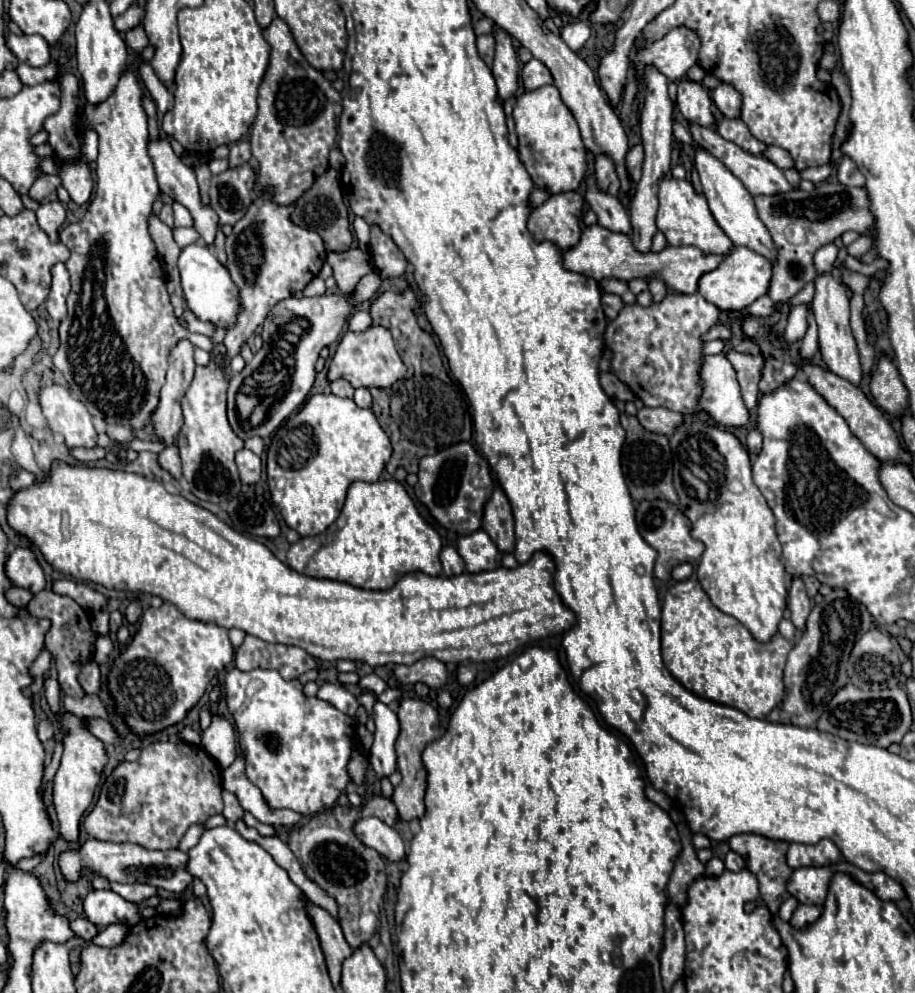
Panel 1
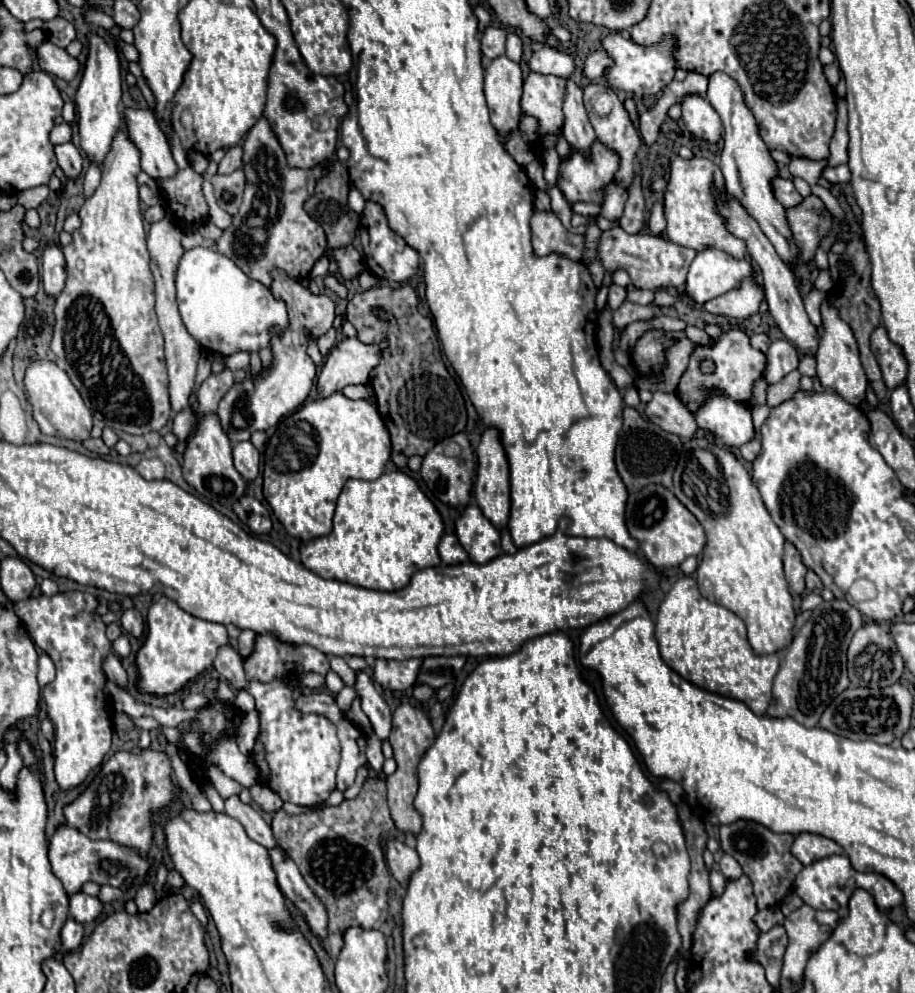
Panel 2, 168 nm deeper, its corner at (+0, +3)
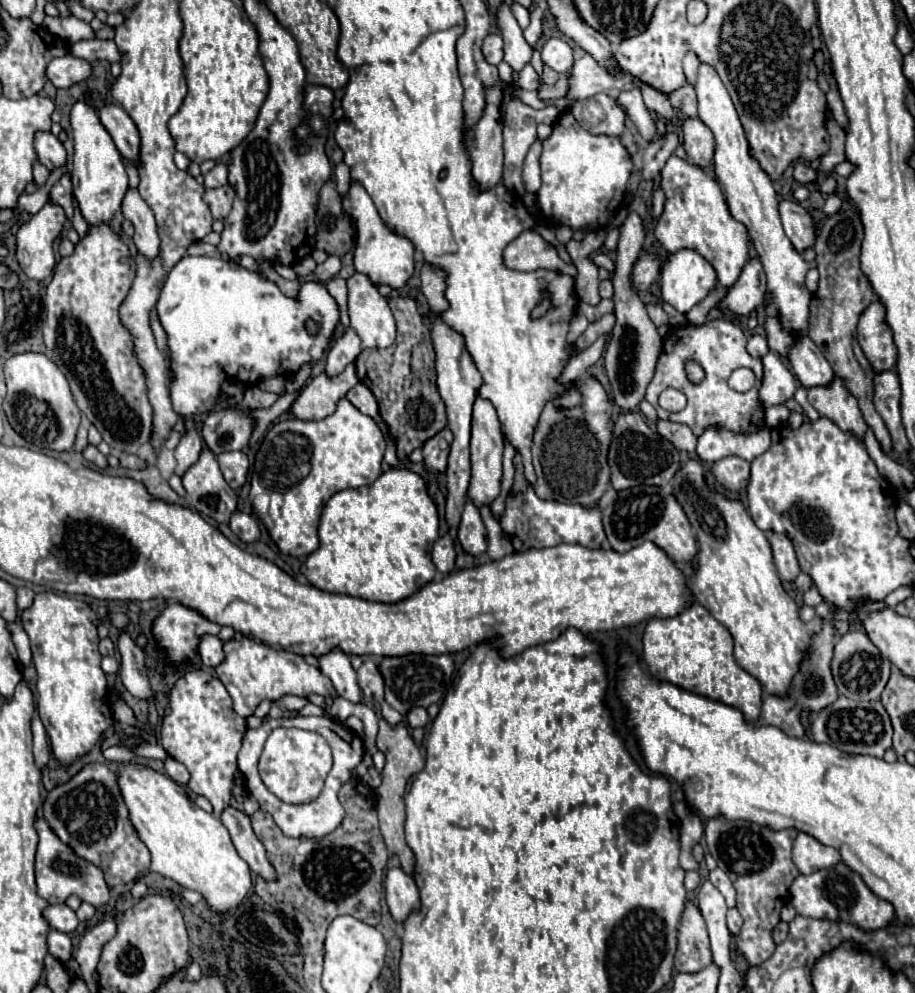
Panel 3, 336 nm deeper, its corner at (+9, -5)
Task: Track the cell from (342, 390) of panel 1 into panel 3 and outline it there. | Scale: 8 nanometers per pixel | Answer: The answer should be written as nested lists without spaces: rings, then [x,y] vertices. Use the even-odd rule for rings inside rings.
[[[357,382],[357,384],[347,392],[347,398],[349,398],[349,402],[351,402],[355,408],[359,408],[363,414],[367,414],[367,416],[371,416],[371,418],[375,418],[375,416],[379,414],[377,400],[375,400],[375,396],[369,392],[369,388],[365,388],[365,384]]]

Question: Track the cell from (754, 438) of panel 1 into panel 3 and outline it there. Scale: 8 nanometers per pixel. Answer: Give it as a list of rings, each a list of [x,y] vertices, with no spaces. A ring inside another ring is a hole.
[[[727,456],[713,462],[715,480],[731,492],[745,492],[749,484],[749,468],[751,464],[739,456]]]

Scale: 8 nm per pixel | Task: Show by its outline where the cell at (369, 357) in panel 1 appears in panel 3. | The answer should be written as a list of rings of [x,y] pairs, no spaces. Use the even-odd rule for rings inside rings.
[[[349,364],[337,378],[319,374],[291,404],[289,414],[299,420],[321,420],[335,412],[337,400],[343,398],[357,382],[357,370],[353,364]]]

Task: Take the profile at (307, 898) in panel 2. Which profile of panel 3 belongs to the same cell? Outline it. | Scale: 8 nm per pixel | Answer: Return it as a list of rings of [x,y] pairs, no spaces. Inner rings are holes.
[[[229,806],[221,812],[221,822],[223,826],[229,830],[231,840],[237,848],[237,854],[249,864],[251,872],[255,876],[263,876],[267,880],[275,878],[275,868],[269,864],[267,856],[265,856],[265,848],[259,842],[259,838],[253,834],[249,816],[243,814],[241,810]]]

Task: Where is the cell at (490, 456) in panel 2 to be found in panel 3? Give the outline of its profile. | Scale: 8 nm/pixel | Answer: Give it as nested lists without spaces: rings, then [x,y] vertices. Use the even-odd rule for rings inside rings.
[[[477,396],[473,404],[473,420],[471,420],[471,482],[469,482],[469,498],[473,504],[491,504],[501,492],[501,458],[503,458],[503,432],[497,412],[489,400],[481,400]]]

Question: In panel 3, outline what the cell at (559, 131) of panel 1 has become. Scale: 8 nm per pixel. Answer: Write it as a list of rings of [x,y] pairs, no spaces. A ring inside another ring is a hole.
[[[525,64],[525,68],[519,72],[517,84],[519,84],[523,90],[537,90],[537,86],[539,86],[539,74],[533,70],[531,64]]]

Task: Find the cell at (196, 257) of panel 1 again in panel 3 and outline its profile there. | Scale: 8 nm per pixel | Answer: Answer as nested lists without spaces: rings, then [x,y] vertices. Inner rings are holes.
[[[183,256],[173,266],[173,270],[167,274],[167,280],[161,288],[155,308],[159,314],[161,326],[167,332],[167,340],[169,340],[169,372],[173,376],[173,380],[169,384],[169,394],[171,394],[173,410],[185,418],[193,418],[193,416],[211,412],[217,406],[217,400],[221,394],[221,384],[225,380],[233,378],[235,382],[251,386],[251,384],[259,382],[261,378],[271,378],[271,376],[291,378],[301,366],[317,364],[325,356],[329,340],[333,338],[333,332],[339,324],[339,306],[323,284],[301,282],[299,294],[295,298],[289,298],[275,283],[259,272],[251,272],[251,270],[239,266],[237,262],[211,256]],[[311,316],[315,316],[317,324],[321,326],[317,338],[309,336],[309,332],[305,328],[305,322]],[[329,318],[333,318],[333,330],[329,332],[329,340],[327,340]]]

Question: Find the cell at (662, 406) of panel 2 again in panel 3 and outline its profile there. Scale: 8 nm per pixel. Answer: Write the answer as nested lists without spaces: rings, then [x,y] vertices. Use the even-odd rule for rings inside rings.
[[[659,420],[657,422],[657,432],[667,438],[669,442],[673,442],[673,446],[677,450],[685,450],[685,452],[695,452],[697,446],[697,436],[685,426],[685,424],[677,424],[677,422],[669,422],[669,420]]]

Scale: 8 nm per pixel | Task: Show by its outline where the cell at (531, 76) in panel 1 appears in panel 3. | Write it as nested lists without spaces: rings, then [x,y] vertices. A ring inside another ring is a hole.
[[[549,38],[541,50],[541,56],[543,56],[543,62],[549,64],[559,74],[565,74],[573,66],[573,50],[561,38]]]

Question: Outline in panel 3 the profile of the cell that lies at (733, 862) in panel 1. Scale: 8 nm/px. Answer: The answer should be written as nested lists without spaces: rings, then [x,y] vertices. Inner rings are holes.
[[[715,868],[715,870],[709,874],[709,880],[711,880],[711,884],[723,894],[727,906],[733,908],[733,906],[735,906],[735,888],[733,888],[729,876],[727,876],[721,868]]]

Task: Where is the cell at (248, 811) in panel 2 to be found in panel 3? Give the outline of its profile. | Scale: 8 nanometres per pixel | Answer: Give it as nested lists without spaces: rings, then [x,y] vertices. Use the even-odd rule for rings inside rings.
[[[201,668],[185,672],[169,692],[169,704],[161,720],[161,746],[171,758],[187,766],[191,778],[187,786],[213,804],[213,814],[221,814],[231,804],[233,774],[237,772],[237,752],[247,730],[245,718],[237,716],[221,680]]]

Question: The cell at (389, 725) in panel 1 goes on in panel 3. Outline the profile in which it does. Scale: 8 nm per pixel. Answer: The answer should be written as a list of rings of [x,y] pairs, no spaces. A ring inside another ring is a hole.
[[[333,648],[331,652],[323,654],[317,658],[319,660],[319,670],[333,682],[335,690],[351,700],[351,702],[359,702],[361,700],[361,690],[359,690],[359,684],[357,684],[357,674],[349,662],[349,656],[339,650],[339,648]]]

